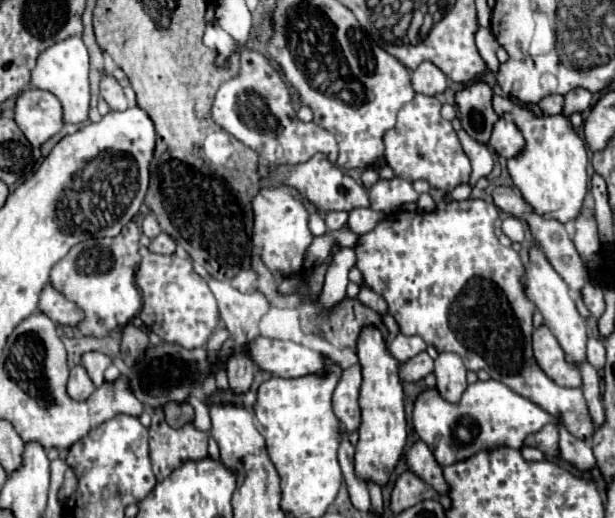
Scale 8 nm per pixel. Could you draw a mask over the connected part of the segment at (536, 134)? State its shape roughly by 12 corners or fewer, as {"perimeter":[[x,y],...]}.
{"perimeter":[[493,95],[525,137],[509,175],[537,215],[575,221],[589,189],[585,143],[563,115]]}

